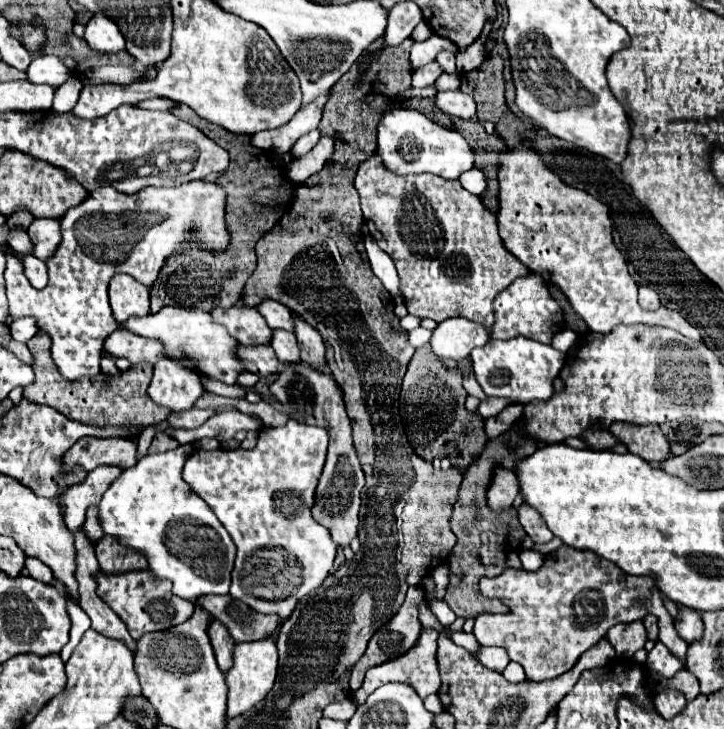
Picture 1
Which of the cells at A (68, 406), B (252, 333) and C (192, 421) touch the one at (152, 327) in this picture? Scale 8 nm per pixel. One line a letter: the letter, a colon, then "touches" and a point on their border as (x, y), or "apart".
A: apart
B: touches (224, 328)
C: apart

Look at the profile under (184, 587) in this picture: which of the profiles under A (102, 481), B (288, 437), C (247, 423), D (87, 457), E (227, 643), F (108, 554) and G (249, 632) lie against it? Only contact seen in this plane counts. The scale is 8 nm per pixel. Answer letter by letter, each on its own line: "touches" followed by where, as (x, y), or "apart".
A: touches (108, 487)
B: touches (215, 515)
C: touches (187, 442)
D: touches (132, 465)
E: apart
F: touches (130, 548)
G: touches (211, 594)

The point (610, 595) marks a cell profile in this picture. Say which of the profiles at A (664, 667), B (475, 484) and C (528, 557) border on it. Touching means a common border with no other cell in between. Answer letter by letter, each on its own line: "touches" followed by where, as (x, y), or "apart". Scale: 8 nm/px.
A: touches (671, 652)
B: touches (494, 597)
C: touches (534, 569)

